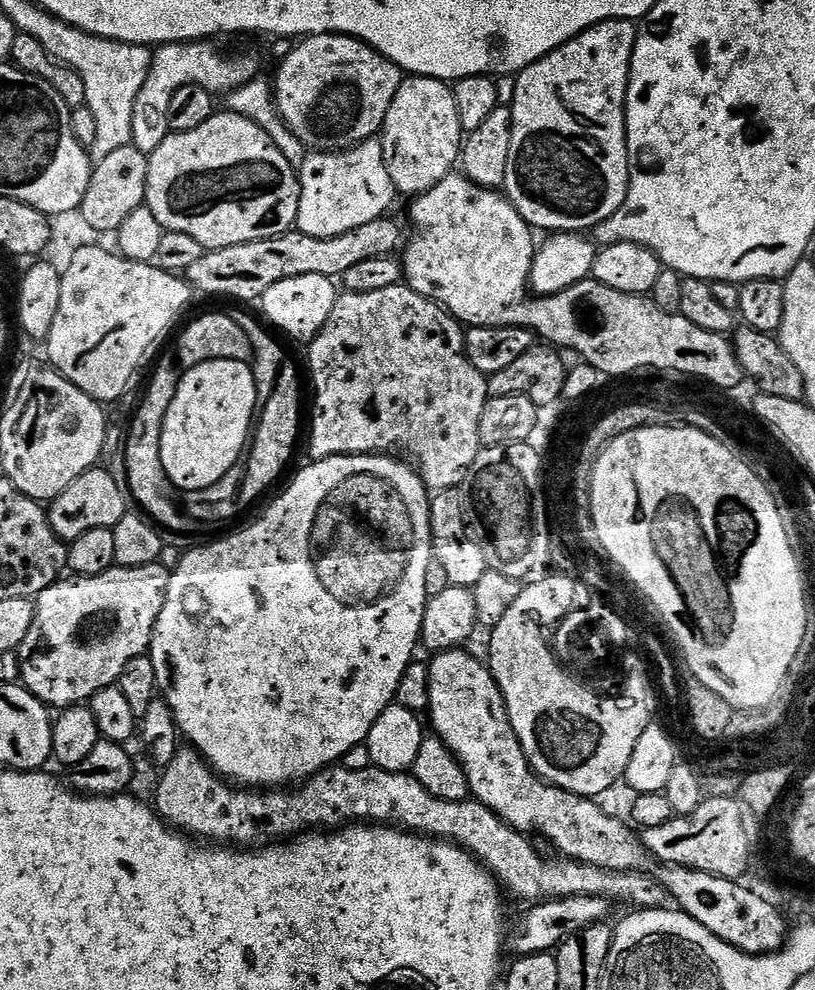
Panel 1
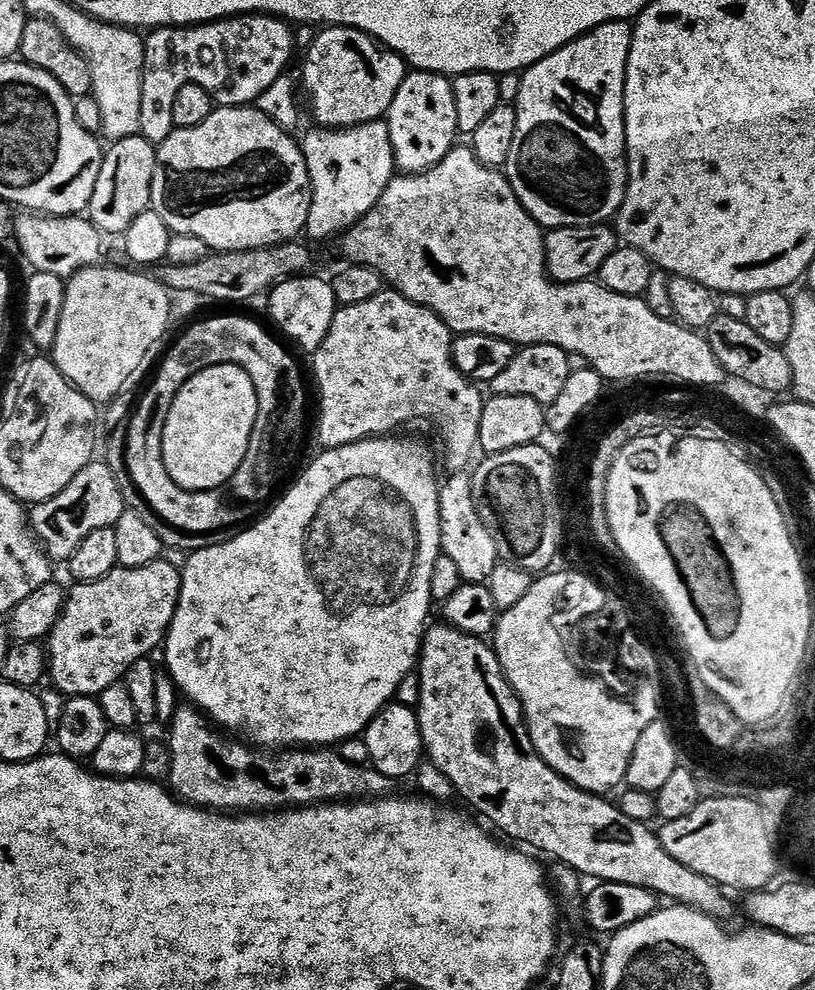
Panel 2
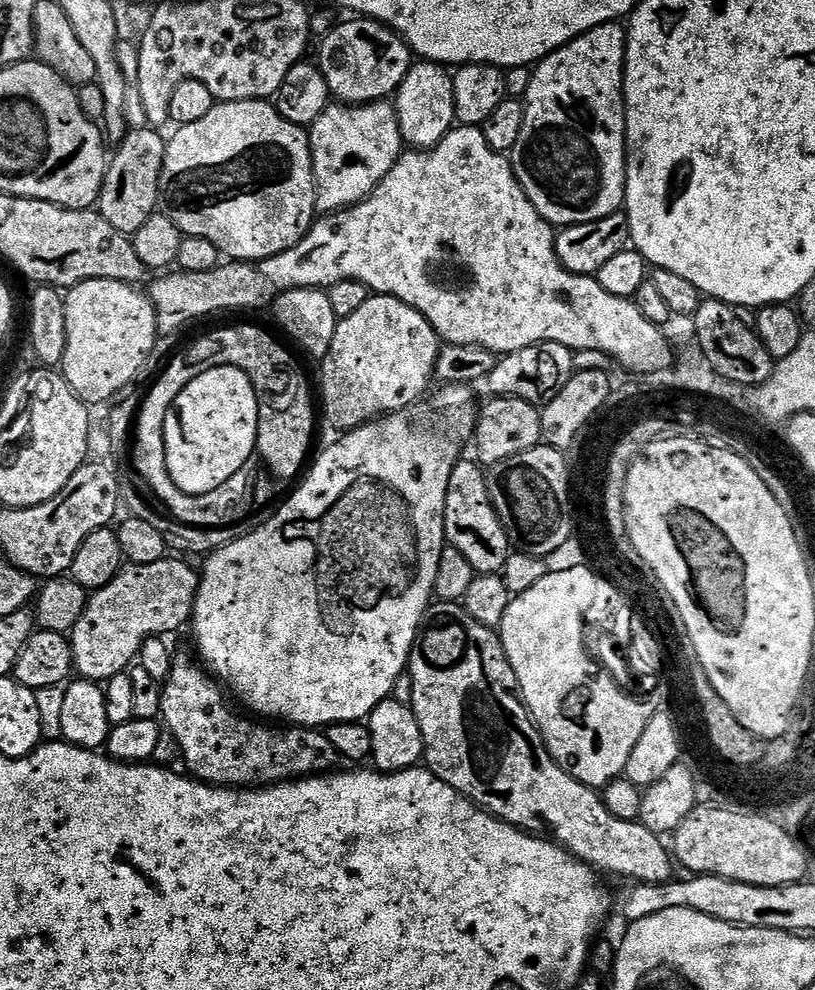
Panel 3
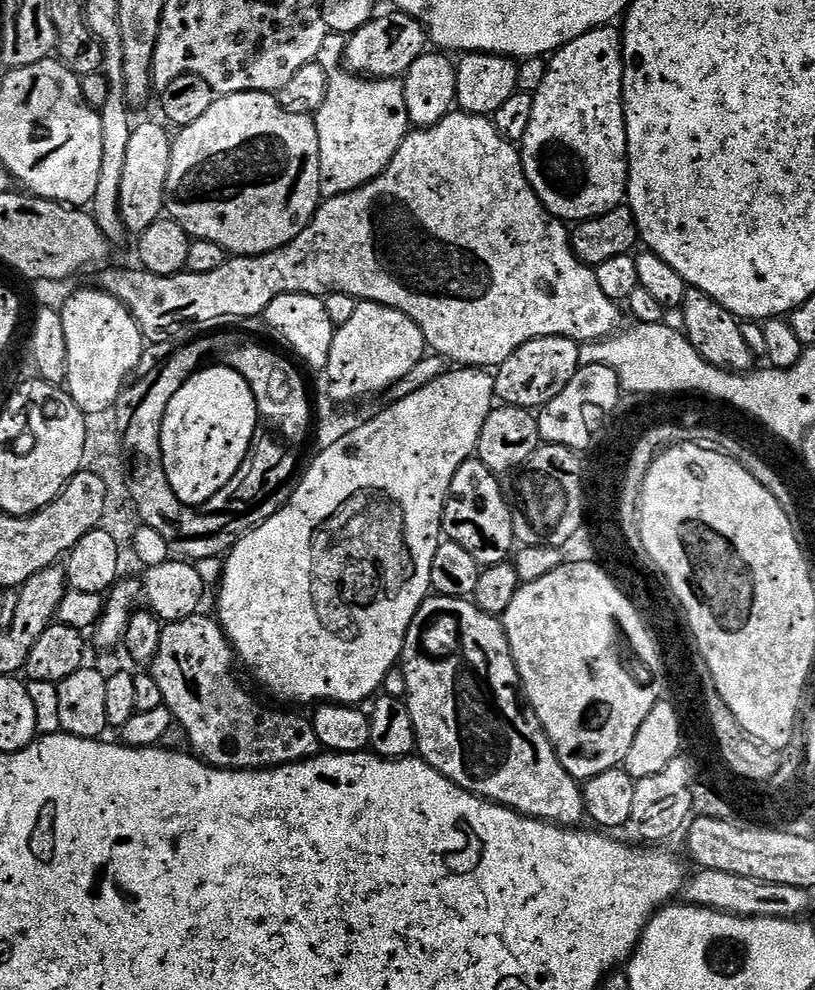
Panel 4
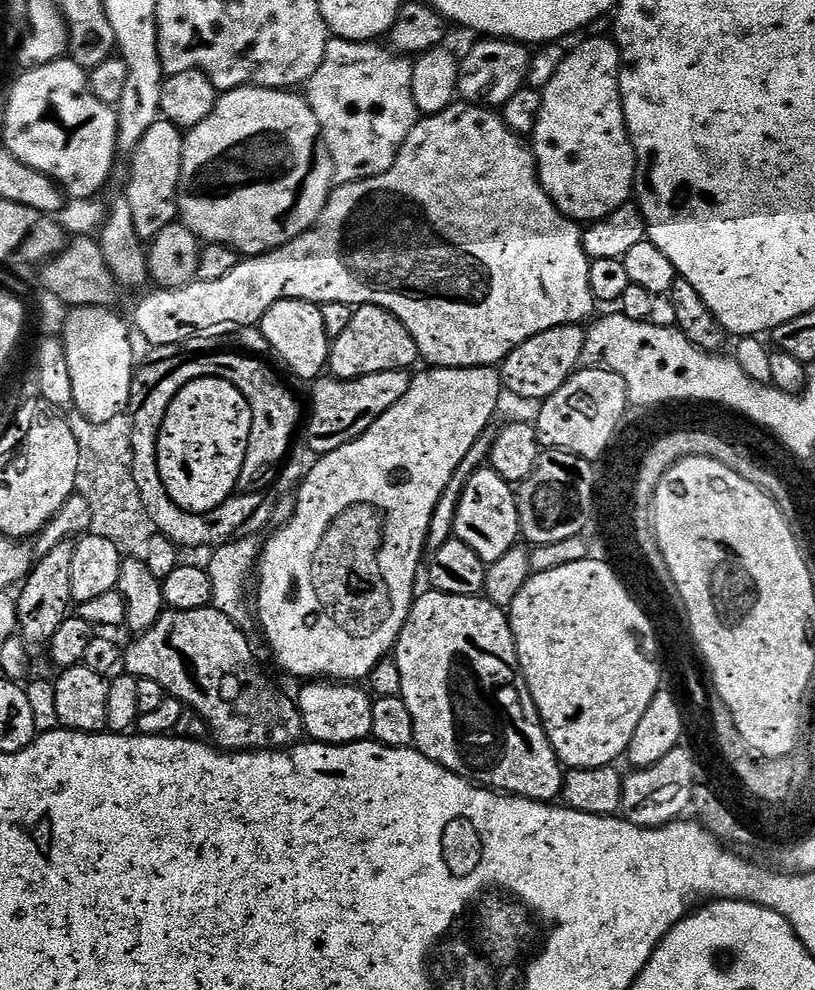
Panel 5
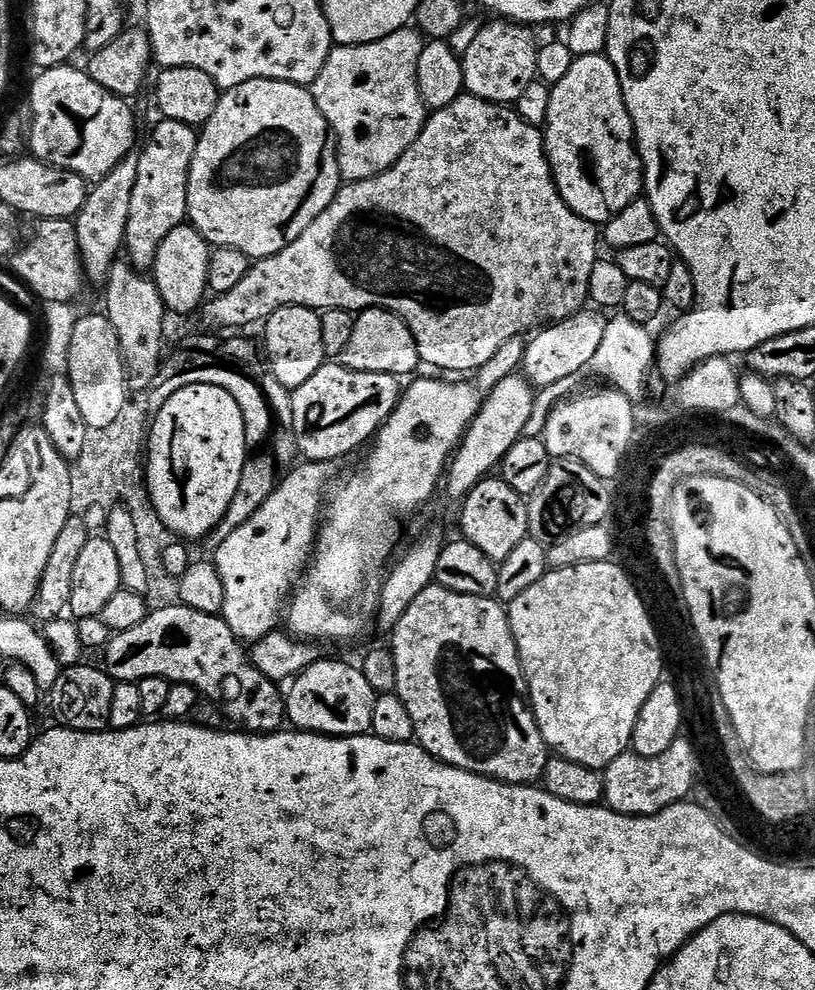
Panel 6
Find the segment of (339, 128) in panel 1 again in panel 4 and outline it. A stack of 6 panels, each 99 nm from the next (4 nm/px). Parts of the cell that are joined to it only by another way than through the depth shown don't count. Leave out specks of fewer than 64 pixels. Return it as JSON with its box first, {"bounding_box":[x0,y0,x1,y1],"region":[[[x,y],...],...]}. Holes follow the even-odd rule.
{"bounding_box":[342,10,430,80],"region":[[[399,10],[389,11],[389,16],[377,14],[366,26],[347,37],[347,44],[342,57],[346,62],[347,71],[355,72],[358,76],[374,80],[394,80],[402,78],[429,51],[430,41],[423,24],[415,18]]]}

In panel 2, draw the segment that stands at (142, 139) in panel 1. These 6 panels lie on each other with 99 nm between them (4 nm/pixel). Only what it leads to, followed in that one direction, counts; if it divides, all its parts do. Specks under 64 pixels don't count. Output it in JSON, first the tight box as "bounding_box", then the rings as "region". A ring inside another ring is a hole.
{"bounding_box":[140,14,296,145],"region":[[[249,14],[247,16],[229,16],[226,20],[214,20],[211,24],[190,24],[187,28],[158,28],[147,33],[145,39],[144,54],[144,81],[142,82],[142,122],[140,123],[140,135],[145,136],[151,144],[159,145],[162,134],[167,133],[172,128],[172,115],[174,114],[174,98],[178,98],[178,90],[187,84],[197,84],[205,88],[212,95],[213,101],[217,105],[234,108],[237,106],[252,106],[257,103],[260,95],[278,78],[289,71],[288,63],[292,60],[292,51],[296,48],[296,40],[292,37],[293,25],[287,20],[281,20],[279,16],[265,16],[263,14]]]}

